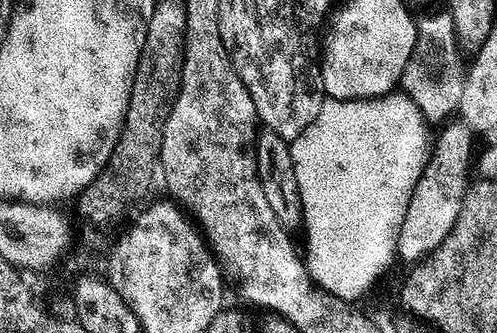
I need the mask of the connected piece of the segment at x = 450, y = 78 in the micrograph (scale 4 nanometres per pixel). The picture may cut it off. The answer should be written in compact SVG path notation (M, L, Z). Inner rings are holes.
M450 21L443 23L418 24L419 42L411 55L411 64L405 69L401 80L402 94L408 95L417 109L421 109L428 124L442 124L458 112L462 99L465 71L459 61L461 52L459 42L455 40L455 30Z

